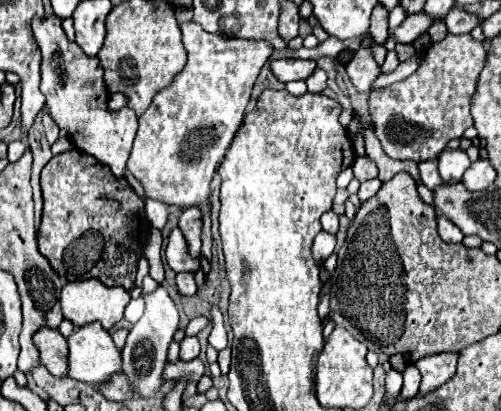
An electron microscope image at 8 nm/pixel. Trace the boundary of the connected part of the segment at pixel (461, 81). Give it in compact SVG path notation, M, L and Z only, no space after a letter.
M447 35L443 41L431 43L425 49L425 59L419 69L403 81L397 81L383 89L373 89L369 93L369 115L375 127L375 135L381 141L383 151L393 159L411 159L415 163L435 159L451 139L463 137L463 131L473 125L469 113L469 101L475 93L477 77L485 67L485 47L471 35Z

